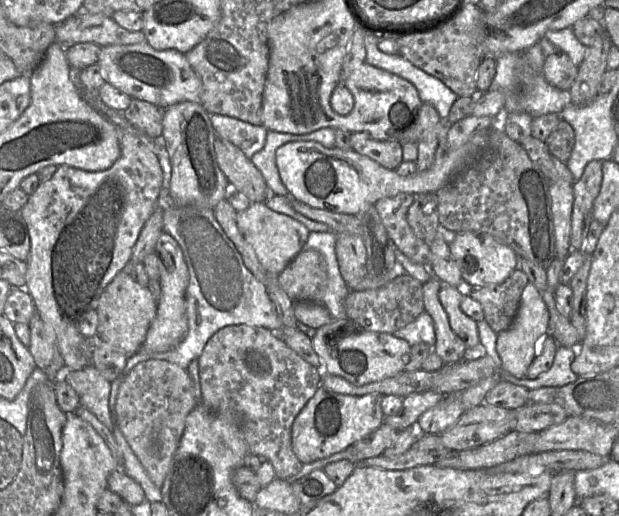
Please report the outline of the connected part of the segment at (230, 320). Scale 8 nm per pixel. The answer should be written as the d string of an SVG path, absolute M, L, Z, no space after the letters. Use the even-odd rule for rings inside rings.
M173 201L163 209L163 231L168 233L179 245L188 270L185 310L188 331L185 338L175 348L149 359L165 360L187 369L191 361L197 360L208 340L220 329L230 325L249 325L263 327L273 333L282 329L283 324L268 295L266 286L260 282L245 266L241 254L227 237L214 217L213 210L195 205L177 204Z

